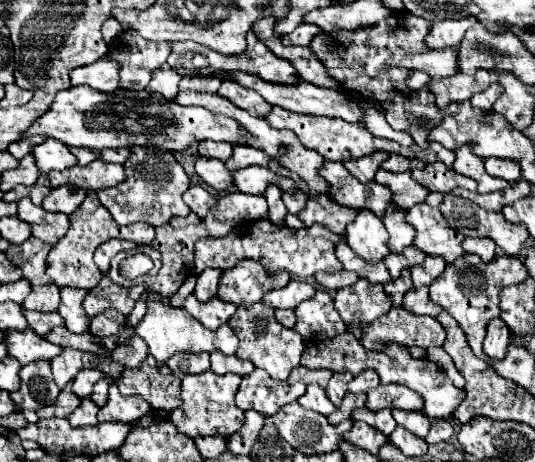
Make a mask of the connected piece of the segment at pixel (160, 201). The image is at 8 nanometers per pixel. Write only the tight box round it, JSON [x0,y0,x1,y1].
[98,148,190,226]

